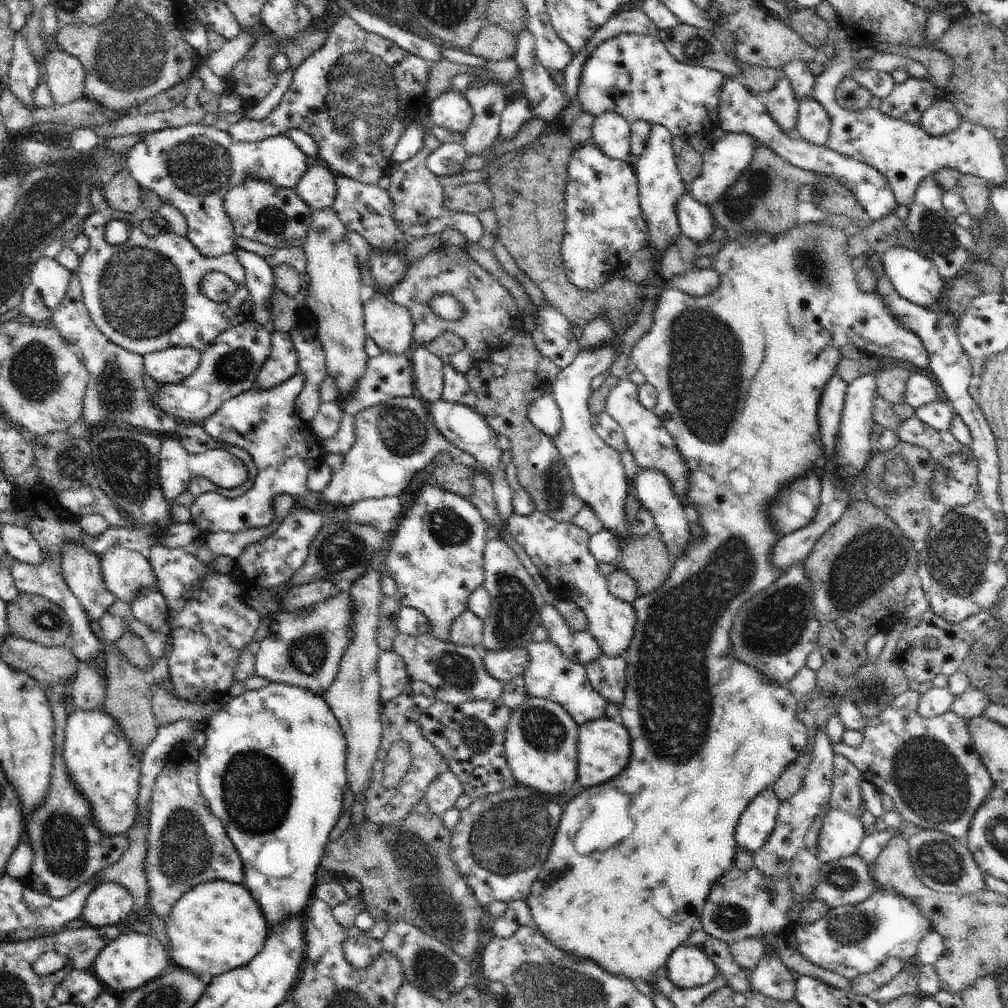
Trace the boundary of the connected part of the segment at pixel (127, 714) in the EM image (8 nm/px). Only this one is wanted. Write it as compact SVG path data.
M122 653L116 656L106 654L104 657L107 662L107 687L103 708L119 725L133 754L142 760L144 751L152 744L159 729L152 710L150 685L144 681L145 672L138 667L133 667Z

